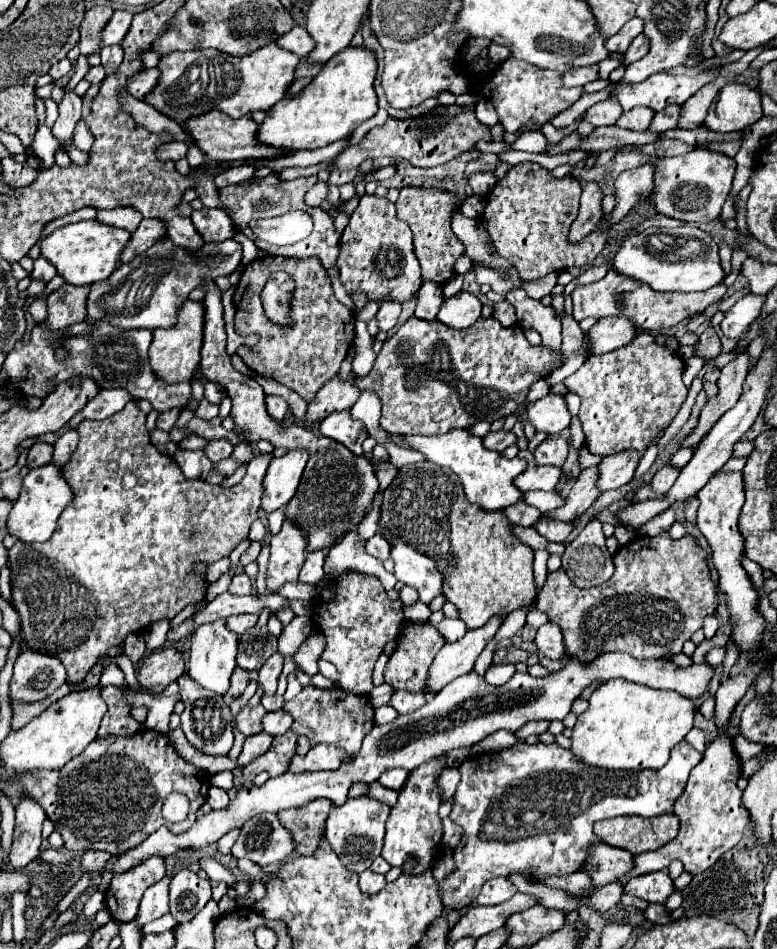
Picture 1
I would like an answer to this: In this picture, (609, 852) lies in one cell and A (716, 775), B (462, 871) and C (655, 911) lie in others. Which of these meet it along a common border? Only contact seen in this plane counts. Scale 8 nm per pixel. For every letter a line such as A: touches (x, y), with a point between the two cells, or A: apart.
A: touches (628, 871)
B: touches (586, 854)
C: apart

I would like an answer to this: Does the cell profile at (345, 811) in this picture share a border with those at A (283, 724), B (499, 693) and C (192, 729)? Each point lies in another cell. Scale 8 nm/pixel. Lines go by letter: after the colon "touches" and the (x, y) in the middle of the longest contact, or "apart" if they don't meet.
A: apart
B: touches (341, 804)
C: apart

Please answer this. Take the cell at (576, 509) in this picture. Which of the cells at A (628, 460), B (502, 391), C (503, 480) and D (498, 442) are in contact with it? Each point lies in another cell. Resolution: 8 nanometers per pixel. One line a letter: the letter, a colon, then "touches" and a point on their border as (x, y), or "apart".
A: touches (597, 479)
B: apart
C: apart
D: apart

